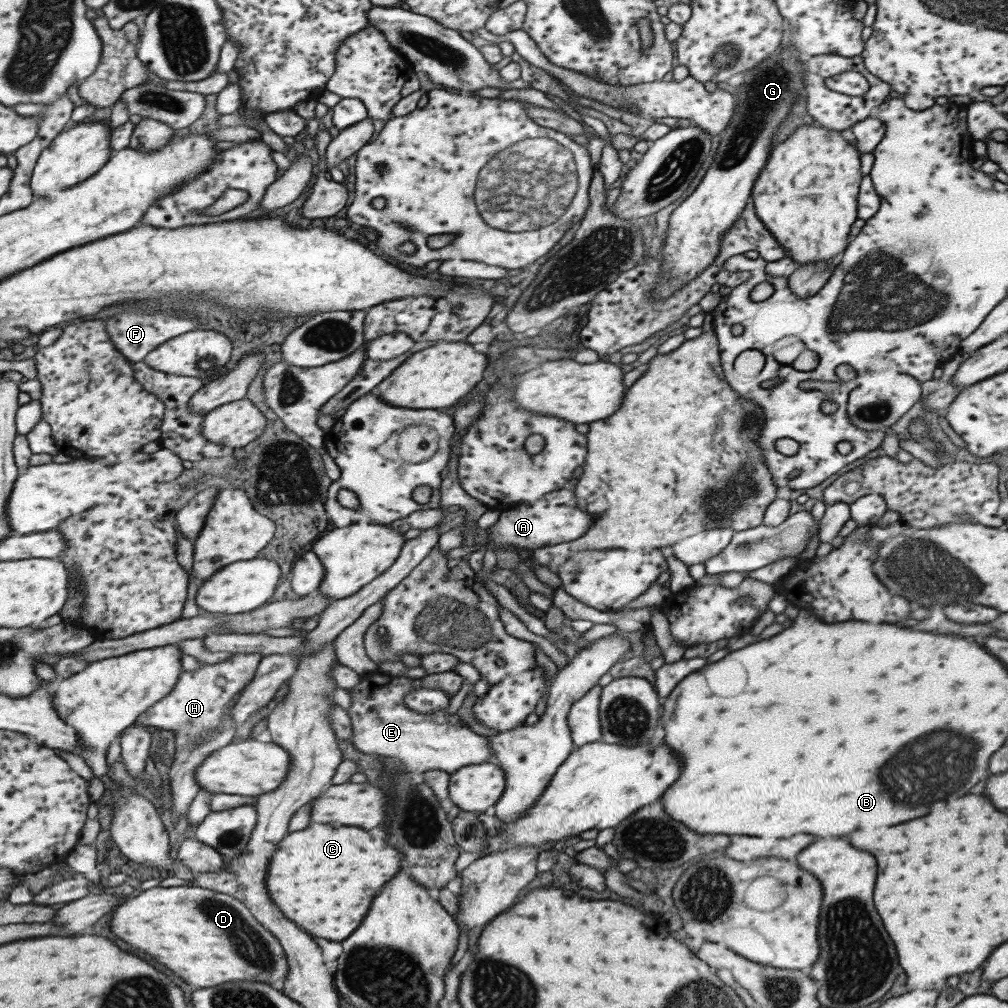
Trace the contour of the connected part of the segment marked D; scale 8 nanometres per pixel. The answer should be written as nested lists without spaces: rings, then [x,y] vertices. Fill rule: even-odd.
[[[158,885],[147,890],[140,892],[138,895],[135,893],[132,896],[127,896],[123,899],[114,909],[109,920],[109,932],[113,936],[117,936],[119,940],[123,940],[129,948],[135,948],[137,952],[149,954],[155,962],[163,964],[167,970],[171,970],[177,978],[181,978],[185,984],[193,986],[193,988],[209,988],[209,986],[217,986],[223,982],[231,982],[231,980],[257,980],[257,982],[264,982],[266,985],[271,986],[275,990],[282,992],[282,984],[286,977],[286,955],[281,948],[281,945],[270,932],[267,932],[252,916],[249,909],[243,906],[236,898],[228,894],[221,894],[213,892],[209,889],[199,888],[193,885],[180,885],[171,887],[159,887]]]

